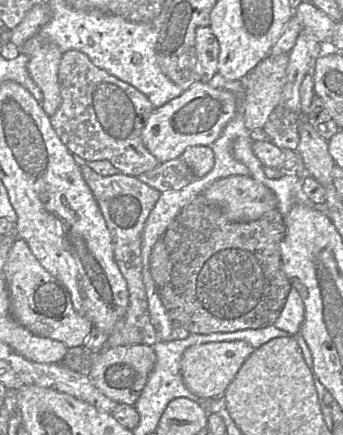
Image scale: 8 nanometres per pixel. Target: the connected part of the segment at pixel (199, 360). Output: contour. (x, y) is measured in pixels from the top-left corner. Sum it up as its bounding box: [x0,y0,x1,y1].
[181,341,254,400]

